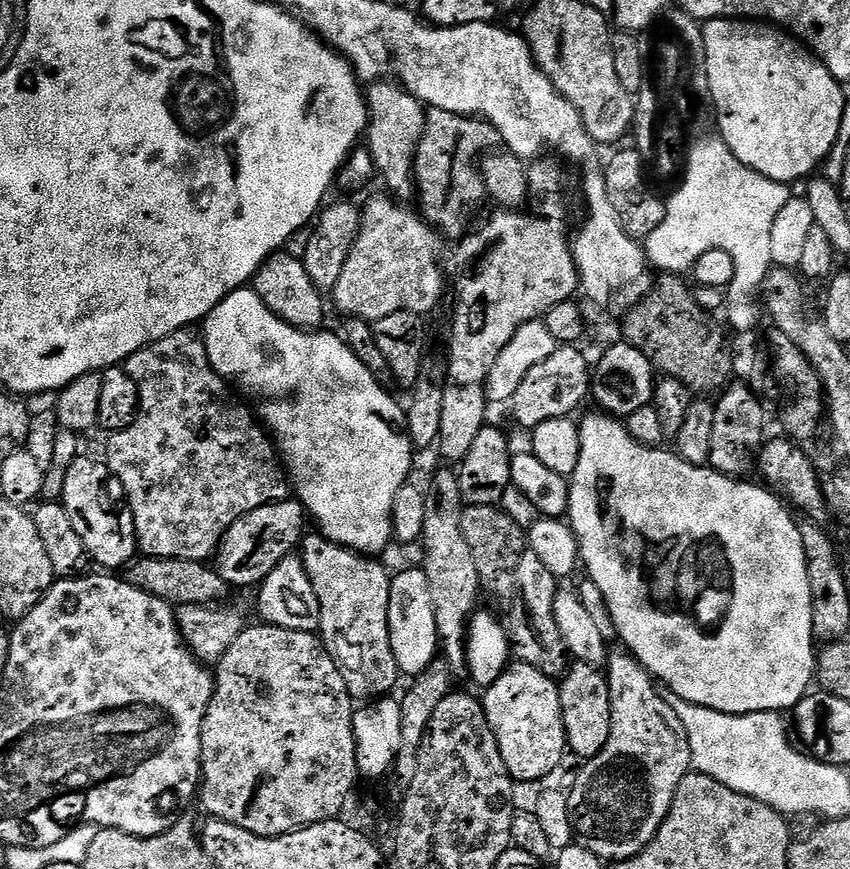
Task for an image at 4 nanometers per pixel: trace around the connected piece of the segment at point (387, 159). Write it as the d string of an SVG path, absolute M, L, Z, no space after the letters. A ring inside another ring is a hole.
M376 82L373 83L369 88L372 89L370 90L367 89L366 92L366 103L368 106L368 127L366 129L366 147L369 153L371 153L371 155L373 156L373 166L375 168L375 175L379 177L379 179L380 178L384 179L385 186L389 188L389 189L388 188L385 189L387 189L387 191L391 193L391 195L395 197L397 201L408 202L404 200L408 200L410 198L412 200L414 193L417 191L416 182L413 179L413 172L415 170L415 154L416 151L418 150L419 142L423 138L423 134L424 134L424 123L425 123L425 113L426 113L425 105L421 104L418 98L414 98L411 94L409 94L409 92L405 90L404 87L402 87L399 83L396 82Z

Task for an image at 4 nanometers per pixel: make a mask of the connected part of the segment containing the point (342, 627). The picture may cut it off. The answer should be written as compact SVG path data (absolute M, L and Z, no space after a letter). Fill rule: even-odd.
M323 534L305 535L302 541L302 559L304 565L308 570L308 576L312 579L312 585L314 586L316 593L320 598L320 627L318 629L319 635L322 637L325 648L332 653L332 656L336 660L336 663L340 665L340 671L344 673L348 682L348 692L360 702L368 702L373 698L384 698L389 695L388 692L396 684L396 679L401 679L402 673L398 662L394 656L394 650L392 649L392 642L390 640L390 586L392 585L392 576L390 572L387 572L382 565L379 564L379 559L373 558L371 555L363 552L356 552L353 548L343 548L341 544L335 544L333 540L327 540Z

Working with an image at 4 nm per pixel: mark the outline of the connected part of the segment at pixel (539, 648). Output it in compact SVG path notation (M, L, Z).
M525 550L518 562L516 571L516 591L518 600L524 603L524 612L528 615L528 624L536 635L536 640L528 640L520 648L519 659L526 664L541 668L546 675L559 677L565 671L566 647L555 618L554 606L558 591L558 578L542 564L542 561L531 550Z

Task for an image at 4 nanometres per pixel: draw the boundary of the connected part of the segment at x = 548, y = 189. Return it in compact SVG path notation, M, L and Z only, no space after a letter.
M537 159L528 168L529 193L532 200L536 199L540 203L540 212L544 216L531 216L530 213L526 212L527 210L496 210L496 213L477 232L469 231L458 244L460 249L456 252L456 264L460 269L456 272L456 313L452 316L452 342L448 346L448 352L451 356L448 360L448 384L446 383L442 398L442 430L438 441L438 449L440 448L441 454L448 460L464 461L466 454L470 454L470 446L474 442L474 438L478 438L478 434L486 427L487 420L484 419L488 416L488 408L490 409L488 375L494 366L494 362L498 362L498 356L502 354L502 350L506 350L510 338L514 338L514 334L526 322L543 318L554 306L558 306L558 302L573 299L577 295L575 292L578 292L581 287L580 271L576 269L576 259L572 255L570 232L568 236L568 224L564 221L564 176L550 161L544 159Z

